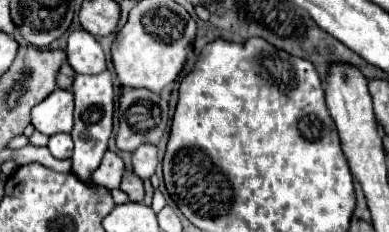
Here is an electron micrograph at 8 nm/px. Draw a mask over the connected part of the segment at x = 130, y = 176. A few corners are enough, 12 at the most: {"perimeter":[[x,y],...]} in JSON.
{"perimeter":[[125,173],[119,189],[131,201],[143,201],[143,181]]}

